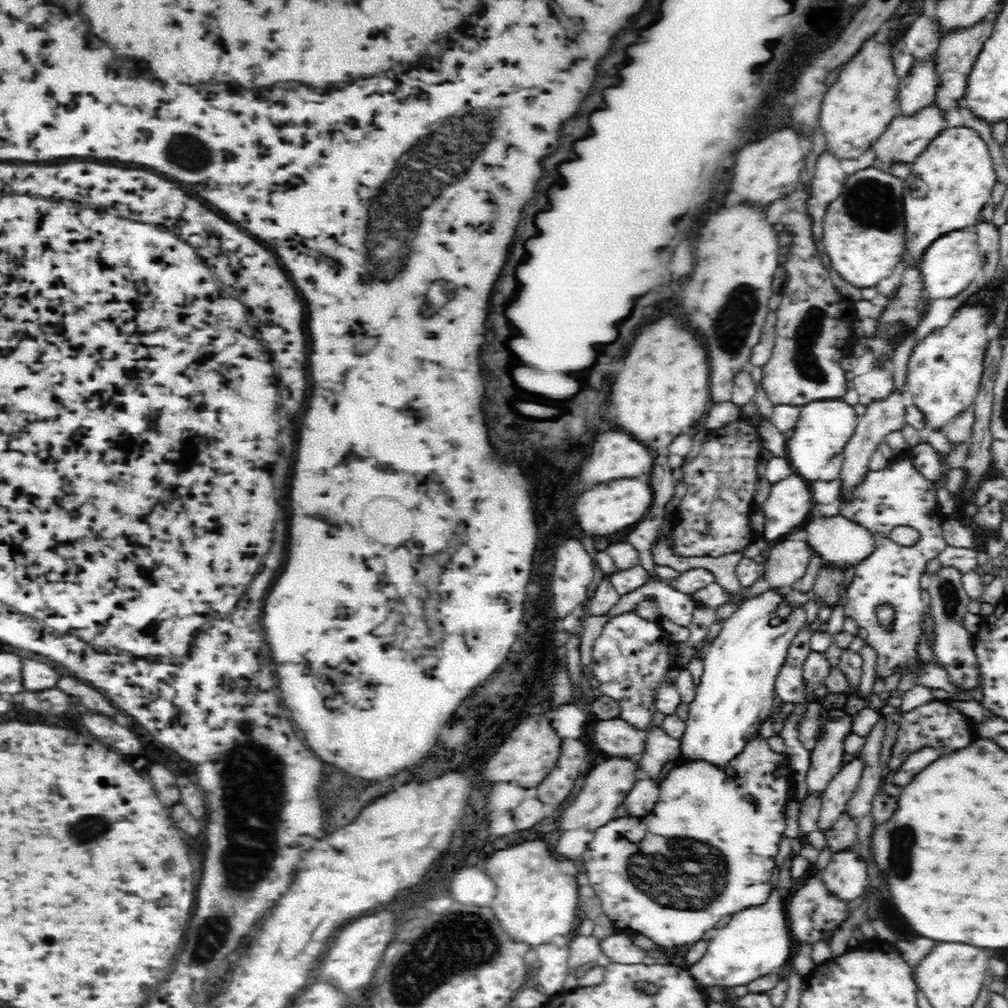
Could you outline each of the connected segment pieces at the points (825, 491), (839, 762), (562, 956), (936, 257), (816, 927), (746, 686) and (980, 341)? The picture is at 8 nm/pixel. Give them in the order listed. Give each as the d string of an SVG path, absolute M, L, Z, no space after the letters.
M892 392L886 400L882 402L872 402L867 405L867 410L863 416L857 417L857 426L855 433L850 438L850 441L845 446L845 451L841 458L841 470L836 472L839 475L838 480L832 482L813 482L810 484L812 497L815 500L835 500L838 494L838 488L846 494L847 497L852 495L852 492L862 486L862 482L866 480L866 474L870 470L870 458L874 450L882 443L884 443L884 436L888 436L890 432L900 430L905 422L905 408L907 401L905 395L900 392Z
M843 709L830 710L824 723L824 736L817 738L810 756L810 768L802 785L803 795L821 798L829 783L846 762L843 740L851 731L853 716Z
M540 944L535 947L534 954L538 954L540 970L538 970L538 982L542 984L544 992L548 996L556 994L564 986L564 978L571 972L568 966L568 946L558 948L557 945Z
M974 229L951 233L942 239L936 240L928 248L920 270L924 268L924 287L929 299L954 298L964 292L972 282L980 281L982 256L980 256L980 243Z
M812 868L807 875L797 881L797 885L790 893L790 903L785 912L790 921L789 930L802 944L814 944L818 940L829 942L832 932L838 929L840 924L848 918L848 905L830 896L819 879L820 872Z
M772 587L767 592L762 592L762 594L750 597L744 601L729 618L722 622L720 634L716 636L717 640L712 645L705 647L704 653L706 656L703 658L704 673L696 688L696 698L694 698L692 704L689 704L689 716L688 719L684 721L684 723L686 723L686 732L684 732L684 738L680 738L682 754L680 754L680 759L675 762L676 764L681 763L682 759L694 759L706 760L714 763L714 765L720 765L722 768L726 768L727 762L734 759L735 756L742 754L744 748L746 748L746 744L754 740L754 735L759 735L760 730L762 730L762 724L764 724L768 718L775 717L774 708L776 708L776 696L774 696L774 693L776 678L779 676L779 673L787 660L789 649L792 647L796 635L798 635L798 632L800 632L804 626L807 626L804 605L794 606L794 608L791 608L791 613L788 616L785 616L778 626L772 626L772 622L770 622L770 619L773 618L772 614L774 614L780 606L786 606L786 604L788 604L788 602L786 602L786 596L782 594L782 591L786 591L786 589L775 589Z
M981 305L963 306L950 319L948 326L934 330L918 344L908 361L907 380L908 394L912 394L914 406L923 414L923 422L932 430L942 430L952 418L970 409L979 393L983 375L984 351L987 348L988 337L986 326L992 316L988 308Z

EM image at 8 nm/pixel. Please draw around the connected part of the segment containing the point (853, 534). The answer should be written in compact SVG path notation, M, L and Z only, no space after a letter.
M811 515L807 524L802 527L806 530L806 541L812 545L813 552L821 554L823 563L832 563L836 567L851 568L868 558L876 548L872 533L864 526L860 526L842 515L815 517Z

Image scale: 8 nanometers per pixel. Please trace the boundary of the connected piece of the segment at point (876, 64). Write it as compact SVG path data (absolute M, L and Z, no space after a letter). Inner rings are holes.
M868 39L851 60L843 64L844 68L840 70L836 82L828 87L821 102L819 125L826 138L825 150L838 161L860 158L884 134L884 130L896 116L900 78L896 76L890 49L879 43L878 39Z

